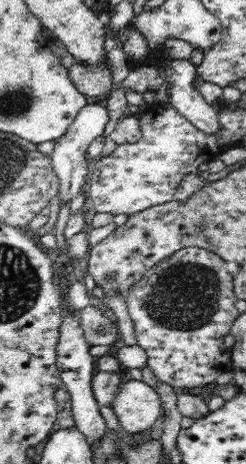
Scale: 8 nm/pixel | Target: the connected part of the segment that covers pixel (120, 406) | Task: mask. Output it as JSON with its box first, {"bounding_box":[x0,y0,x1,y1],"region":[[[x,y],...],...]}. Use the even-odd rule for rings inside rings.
{"bounding_box":[110,380,163,433],"region":[[[131,380],[121,385],[110,407],[118,421],[129,433],[140,433],[150,429],[158,417],[163,415],[158,392],[144,380]]]}

